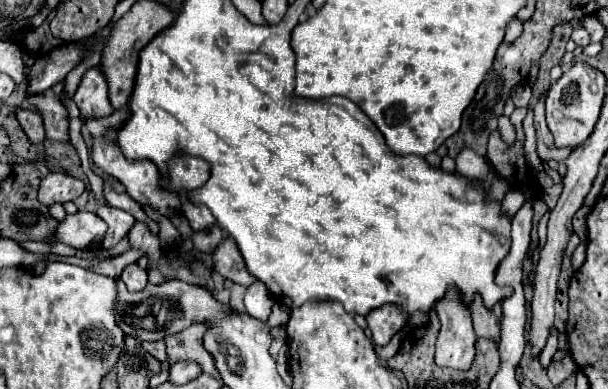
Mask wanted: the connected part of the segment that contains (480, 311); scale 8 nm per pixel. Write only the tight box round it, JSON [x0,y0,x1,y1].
[471,296,501,344]

